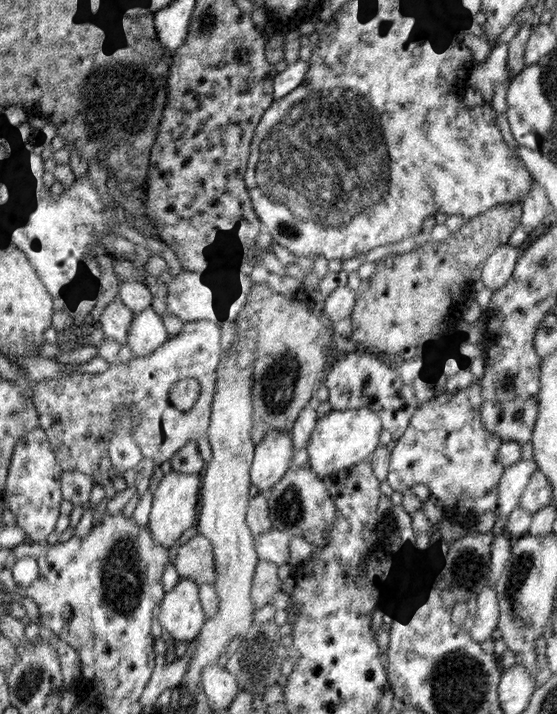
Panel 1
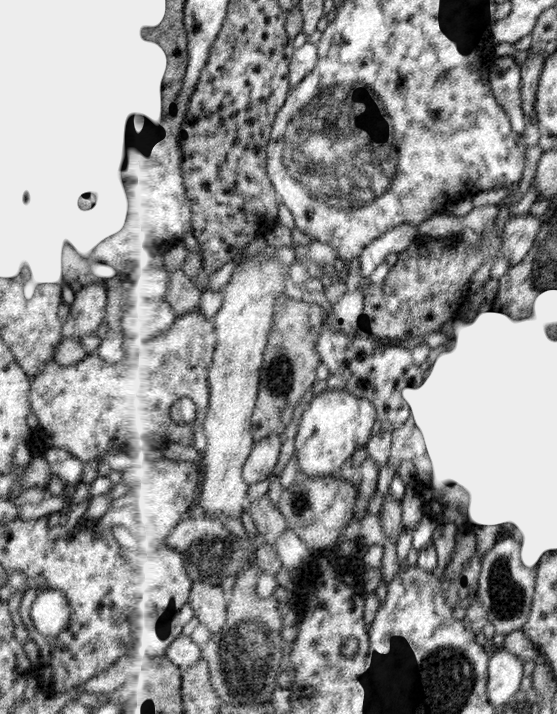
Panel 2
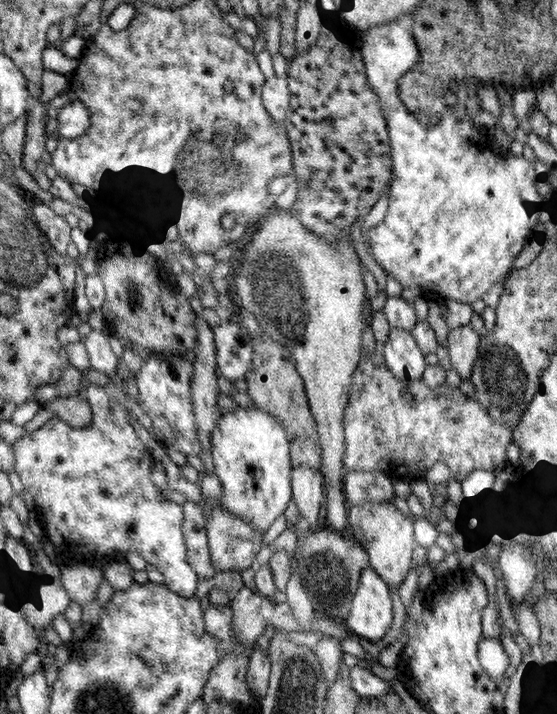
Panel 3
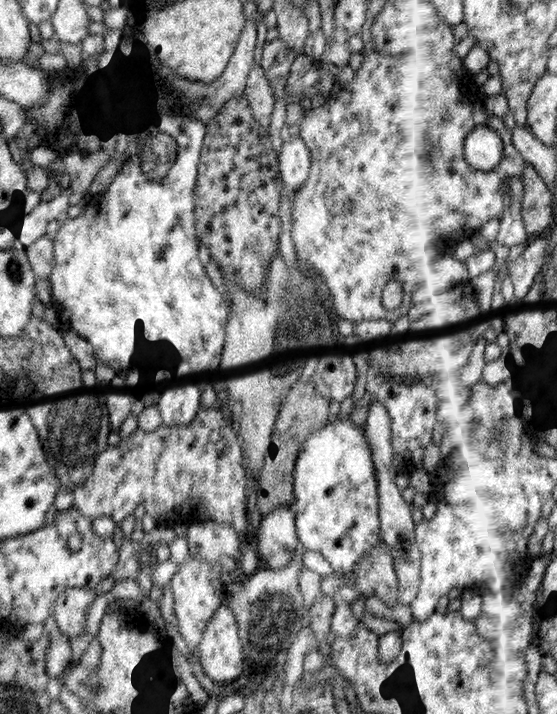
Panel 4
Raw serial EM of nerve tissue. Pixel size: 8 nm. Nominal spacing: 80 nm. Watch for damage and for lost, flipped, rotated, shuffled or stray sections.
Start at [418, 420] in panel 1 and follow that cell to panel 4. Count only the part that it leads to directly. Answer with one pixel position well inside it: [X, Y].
[486, 484]

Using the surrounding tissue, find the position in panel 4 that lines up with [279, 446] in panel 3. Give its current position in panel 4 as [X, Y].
[309, 472]

